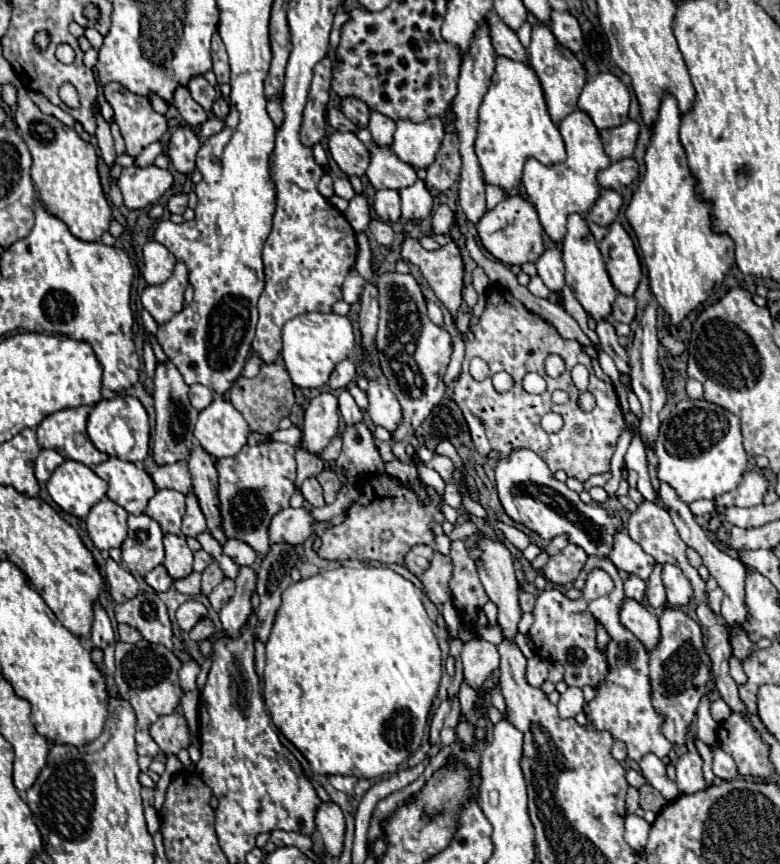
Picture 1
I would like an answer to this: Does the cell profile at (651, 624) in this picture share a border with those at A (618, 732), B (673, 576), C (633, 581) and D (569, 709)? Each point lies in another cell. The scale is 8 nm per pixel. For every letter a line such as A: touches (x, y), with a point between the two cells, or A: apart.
A: touches (629, 629)
B: apart
C: touches (634, 599)
D: apart

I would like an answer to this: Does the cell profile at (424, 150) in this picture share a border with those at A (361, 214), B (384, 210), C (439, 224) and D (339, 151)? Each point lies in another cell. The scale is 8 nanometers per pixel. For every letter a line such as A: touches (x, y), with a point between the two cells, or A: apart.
A: apart
B: apart
C: apart
D: apart

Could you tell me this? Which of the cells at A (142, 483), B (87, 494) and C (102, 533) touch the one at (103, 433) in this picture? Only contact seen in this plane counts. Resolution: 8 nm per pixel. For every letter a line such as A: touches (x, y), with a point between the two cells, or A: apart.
A: touches (123, 460)
B: apart
C: apart

